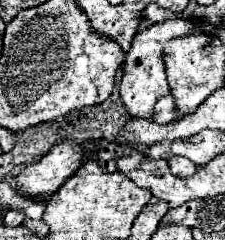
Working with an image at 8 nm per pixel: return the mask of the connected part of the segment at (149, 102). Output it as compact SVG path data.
M168 19L162 23L154 23L150 27L146 27L144 31L140 31L134 39L132 39L132 47L126 53L126 61L122 65L122 81L120 81L120 99L124 103L124 107L128 109L130 115L136 117L144 117L150 119L156 101L162 95L170 93L170 85L166 79L166 67L164 67L164 45L170 39L178 39L178 37L186 37L190 33L198 33L198 25L190 19Z

